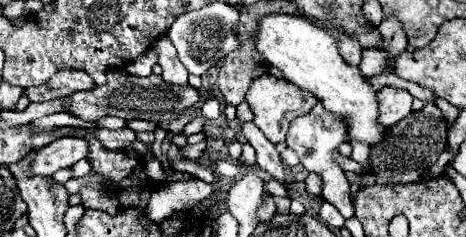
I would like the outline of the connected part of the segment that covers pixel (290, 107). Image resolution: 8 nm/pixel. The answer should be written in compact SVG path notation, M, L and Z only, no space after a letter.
M262 75L256 81L252 81L246 101L254 113L254 123L256 127L272 141L272 143L282 143L286 141L286 133L288 133L288 125L292 119L306 115L308 111L312 111L312 107L318 103L318 99L312 93L304 93L300 89L296 89L296 85L278 79L274 75Z

